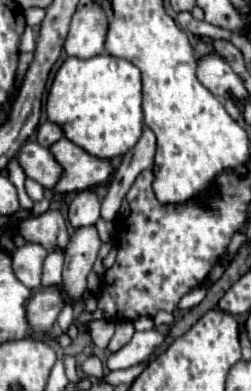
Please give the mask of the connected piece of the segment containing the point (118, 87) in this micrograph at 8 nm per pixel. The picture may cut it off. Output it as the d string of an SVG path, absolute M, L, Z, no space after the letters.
M113 55L91 59L69 57L57 71L46 103L47 119L57 123L65 137L89 155L113 159L125 155L141 137L141 73L135 65Z

